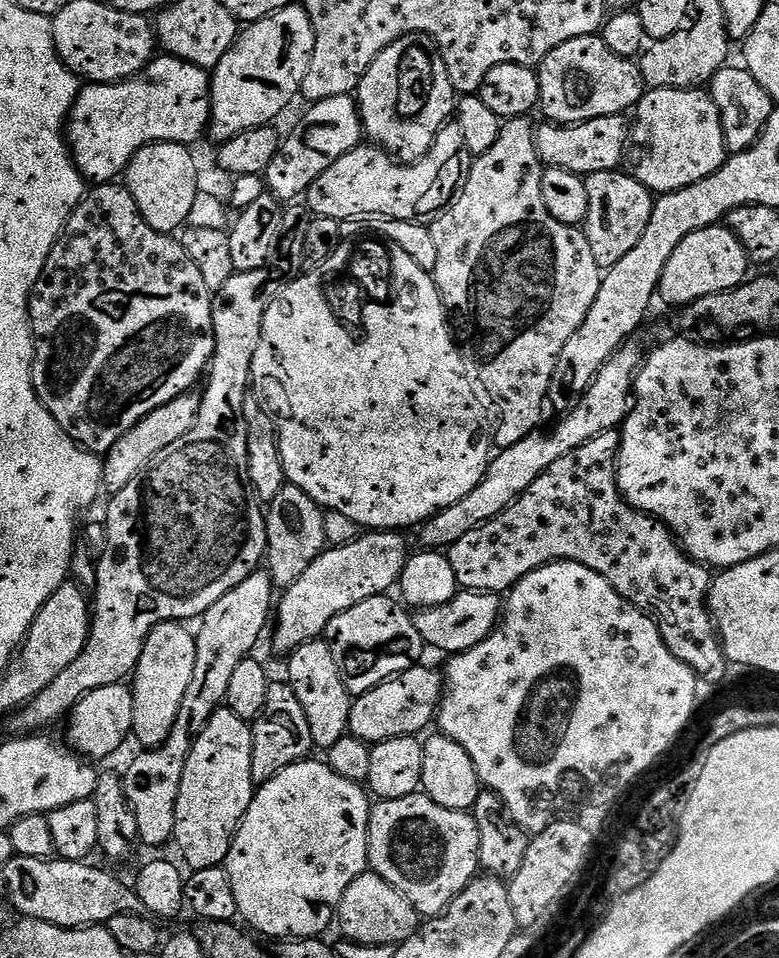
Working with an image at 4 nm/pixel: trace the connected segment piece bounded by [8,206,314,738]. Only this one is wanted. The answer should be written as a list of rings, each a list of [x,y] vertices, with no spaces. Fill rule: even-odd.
[[[289,207],[282,217],[282,231],[280,233],[280,246],[278,255],[269,263],[267,268],[259,268],[258,270],[250,270],[249,272],[236,272],[233,275],[232,284],[236,288],[224,288],[221,292],[217,291],[212,298],[212,325],[214,326],[214,342],[216,343],[216,351],[212,354],[212,363],[206,372],[206,383],[203,385],[204,392],[200,396],[200,412],[193,422],[192,429],[181,438],[180,441],[174,442],[171,448],[164,449],[159,456],[152,461],[150,467],[140,476],[139,479],[130,482],[126,490],[113,495],[110,502],[112,505],[108,508],[108,518],[106,517],[106,525],[108,530],[108,545],[106,546],[105,554],[96,565],[96,573],[98,574],[98,582],[94,593],[94,611],[92,614],[92,632],[88,636],[86,646],[82,650],[82,654],[78,654],[75,662],[66,670],[62,670],[62,674],[58,674],[58,678],[54,678],[54,682],[50,682],[50,686],[46,690],[42,690],[42,694],[38,694],[32,699],[29,704],[25,704],[23,708],[11,713],[8,724],[9,733],[15,734],[17,737],[23,738],[33,734],[43,733],[45,730],[52,730],[56,723],[63,721],[65,717],[71,713],[83,696],[89,696],[94,690],[102,690],[106,686],[114,686],[115,684],[125,683],[135,673],[140,655],[142,654],[142,646],[144,640],[154,630],[154,626],[165,622],[189,622],[195,621],[197,618],[204,615],[206,610],[210,610],[210,606],[214,606],[214,602],[218,602],[218,598],[222,598],[222,594],[226,594],[230,590],[234,590],[234,586],[238,586],[238,582],[246,582],[246,578],[250,578],[250,574],[254,574],[265,563],[266,553],[268,550],[268,521],[266,519],[265,509],[262,507],[262,501],[256,495],[256,488],[252,484],[252,479],[248,473],[248,431],[244,428],[242,413],[244,403],[250,394],[250,381],[252,378],[252,363],[254,362],[254,350],[258,346],[258,338],[262,330],[262,318],[266,314],[266,310],[277,298],[280,297],[280,291],[287,284],[292,283],[297,276],[301,275],[302,269],[305,267],[304,247],[306,246],[306,234],[308,233],[308,224],[313,219],[313,215],[308,211],[307,207],[300,208]]]

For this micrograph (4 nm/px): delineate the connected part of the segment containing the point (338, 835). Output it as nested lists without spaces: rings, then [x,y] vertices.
[[[309,758],[300,760],[294,766],[286,766],[286,770],[282,770],[274,778],[270,778],[270,782],[259,785],[259,787],[255,789],[250,806],[244,815],[244,820],[236,832],[236,837],[232,839],[226,867],[228,869],[228,877],[230,878],[230,886],[234,890],[236,910],[239,919],[241,921],[244,919],[245,922],[243,921],[243,923],[247,925],[249,929],[257,928],[257,930],[252,930],[259,933],[261,937],[316,938],[324,934],[320,932],[327,930],[328,923],[330,925],[333,923],[336,908],[342,902],[342,894],[346,894],[346,886],[350,886],[350,882],[354,882],[354,878],[358,878],[364,872],[369,871],[370,868],[368,862],[368,827],[370,826],[372,804],[370,803],[369,793],[365,791],[361,785],[350,782],[346,778],[342,778],[323,759],[316,759],[317,758]]]

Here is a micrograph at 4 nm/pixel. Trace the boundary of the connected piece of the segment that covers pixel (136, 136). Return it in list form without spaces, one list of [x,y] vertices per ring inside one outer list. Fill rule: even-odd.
[[[160,54],[144,71],[119,84],[81,87],[68,115],[68,150],[85,181],[99,186],[115,181],[116,175],[127,169],[134,154],[148,144],[192,146],[200,135],[205,135],[211,115],[209,73],[177,56]]]

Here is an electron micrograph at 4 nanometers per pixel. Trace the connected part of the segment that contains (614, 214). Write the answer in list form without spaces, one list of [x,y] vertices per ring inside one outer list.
[[[624,170],[590,174],[583,177],[583,182],[588,209],[582,231],[586,242],[590,242],[594,262],[598,262],[601,270],[607,270],[618,266],[618,262],[622,262],[622,258],[626,258],[626,254],[638,246],[646,226],[650,226],[654,193]]]

